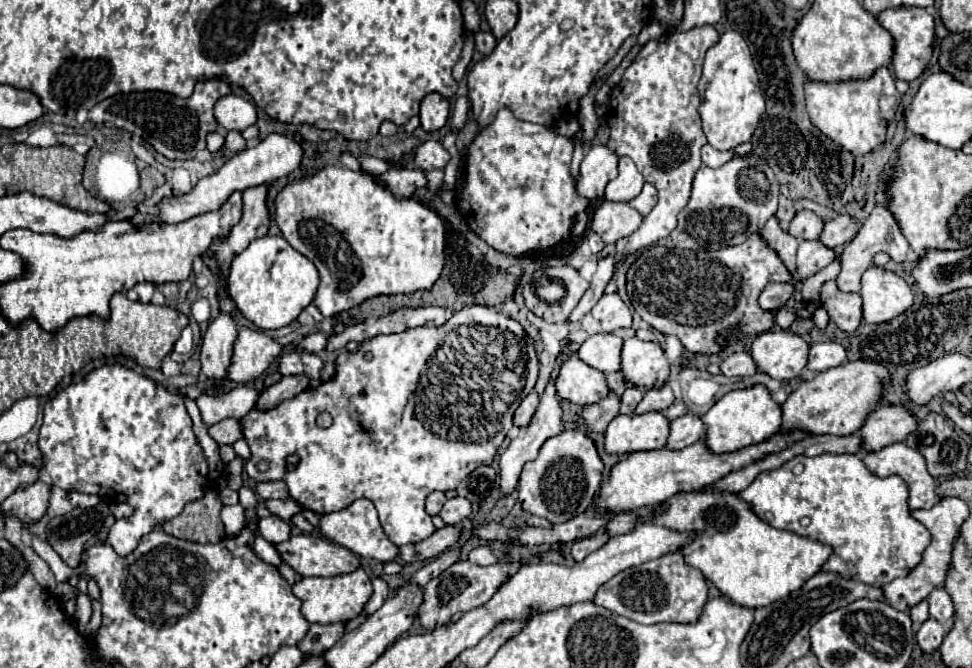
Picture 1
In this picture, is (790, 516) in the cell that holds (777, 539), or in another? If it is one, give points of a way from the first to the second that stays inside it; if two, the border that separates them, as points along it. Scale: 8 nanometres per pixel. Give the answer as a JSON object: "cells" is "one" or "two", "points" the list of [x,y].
{"cells":"two","points":[[758,518],[767,522],[770,526],[774,526],[774,528],[790,530],[790,532],[810,538]]}

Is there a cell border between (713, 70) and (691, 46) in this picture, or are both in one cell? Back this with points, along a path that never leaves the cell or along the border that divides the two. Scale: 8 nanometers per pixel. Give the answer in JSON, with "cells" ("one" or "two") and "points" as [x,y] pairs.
{"cells":"two","points":[[707,143],[699,111],[702,105],[702,97],[700,96],[698,86],[703,74],[705,55],[712,46],[716,46],[720,41],[722,31]]}

